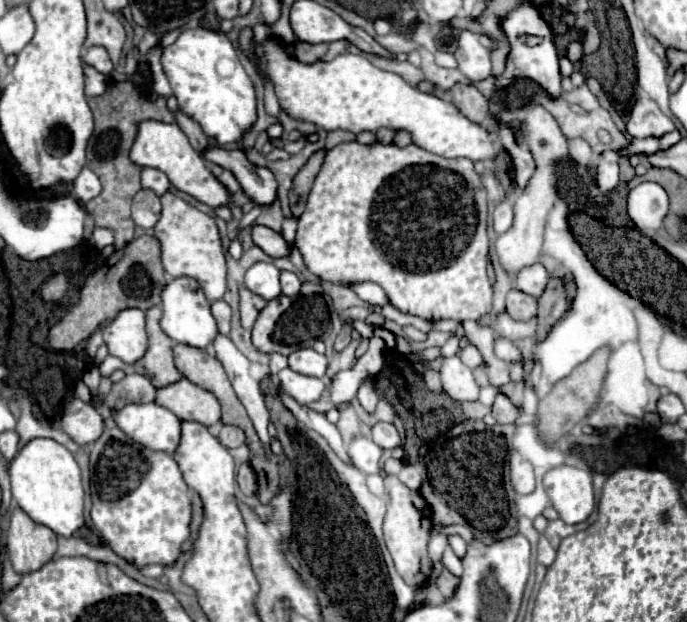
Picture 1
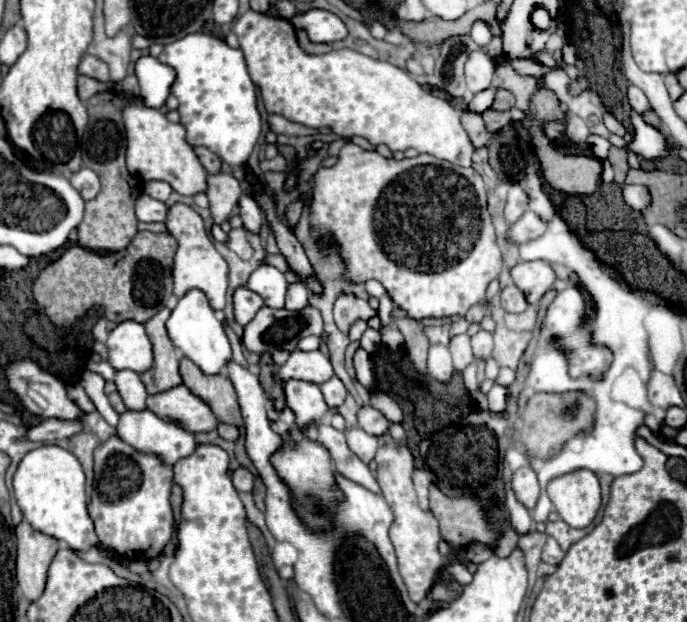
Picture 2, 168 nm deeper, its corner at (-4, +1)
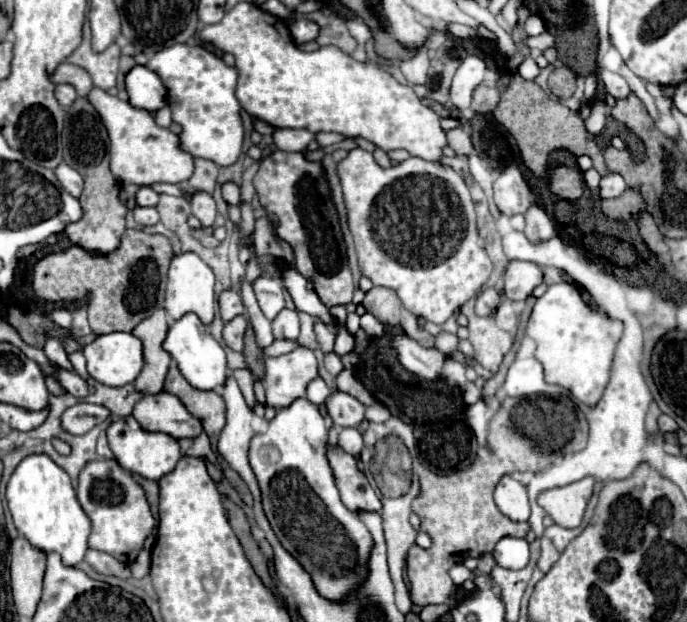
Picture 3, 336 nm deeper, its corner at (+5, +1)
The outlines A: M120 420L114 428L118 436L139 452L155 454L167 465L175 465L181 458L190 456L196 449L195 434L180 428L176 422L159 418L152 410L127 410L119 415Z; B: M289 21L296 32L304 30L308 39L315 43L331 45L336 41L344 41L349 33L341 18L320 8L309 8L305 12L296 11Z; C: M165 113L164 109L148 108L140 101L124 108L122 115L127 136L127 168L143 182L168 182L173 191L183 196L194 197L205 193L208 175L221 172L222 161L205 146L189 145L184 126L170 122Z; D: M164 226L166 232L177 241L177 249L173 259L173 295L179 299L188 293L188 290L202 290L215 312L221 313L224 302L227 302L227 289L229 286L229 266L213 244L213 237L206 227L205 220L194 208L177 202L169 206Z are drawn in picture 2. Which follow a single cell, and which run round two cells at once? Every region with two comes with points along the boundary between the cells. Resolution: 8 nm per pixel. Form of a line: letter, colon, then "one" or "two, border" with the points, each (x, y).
A: one
B: one
C: two, border (193, 146), (195, 156), (208, 174)
D: one

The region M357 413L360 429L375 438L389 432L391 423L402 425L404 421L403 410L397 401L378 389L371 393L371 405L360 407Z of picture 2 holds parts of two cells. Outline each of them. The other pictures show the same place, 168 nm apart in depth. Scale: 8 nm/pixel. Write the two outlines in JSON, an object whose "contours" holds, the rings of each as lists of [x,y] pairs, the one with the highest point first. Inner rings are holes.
{"contours":[[[[378,389],[372,391],[371,405],[373,408],[376,408],[376,410],[379,410],[381,414],[384,414],[390,423],[402,425],[404,421],[403,410],[397,405],[397,401],[385,392],[381,392]]],[[[372,405],[360,407],[357,413],[360,429],[364,430],[367,434],[379,438],[379,436],[389,432],[391,423],[388,421],[388,418],[381,414],[379,410],[373,408]]]]}

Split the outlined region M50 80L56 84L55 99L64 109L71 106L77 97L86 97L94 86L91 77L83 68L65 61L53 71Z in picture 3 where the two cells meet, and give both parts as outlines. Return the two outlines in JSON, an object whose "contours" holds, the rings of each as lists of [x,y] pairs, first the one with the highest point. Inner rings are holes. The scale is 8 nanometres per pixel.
{"contours":[[[[65,61],[53,71],[50,80],[56,85],[68,84],[73,86],[77,91],[78,97],[86,97],[89,90],[94,86],[91,77],[83,68]]],[[[59,84],[55,86],[54,90],[55,99],[59,102],[59,104],[67,109],[67,107],[73,104],[73,101],[77,99],[77,91],[73,86],[68,84]]]]}

